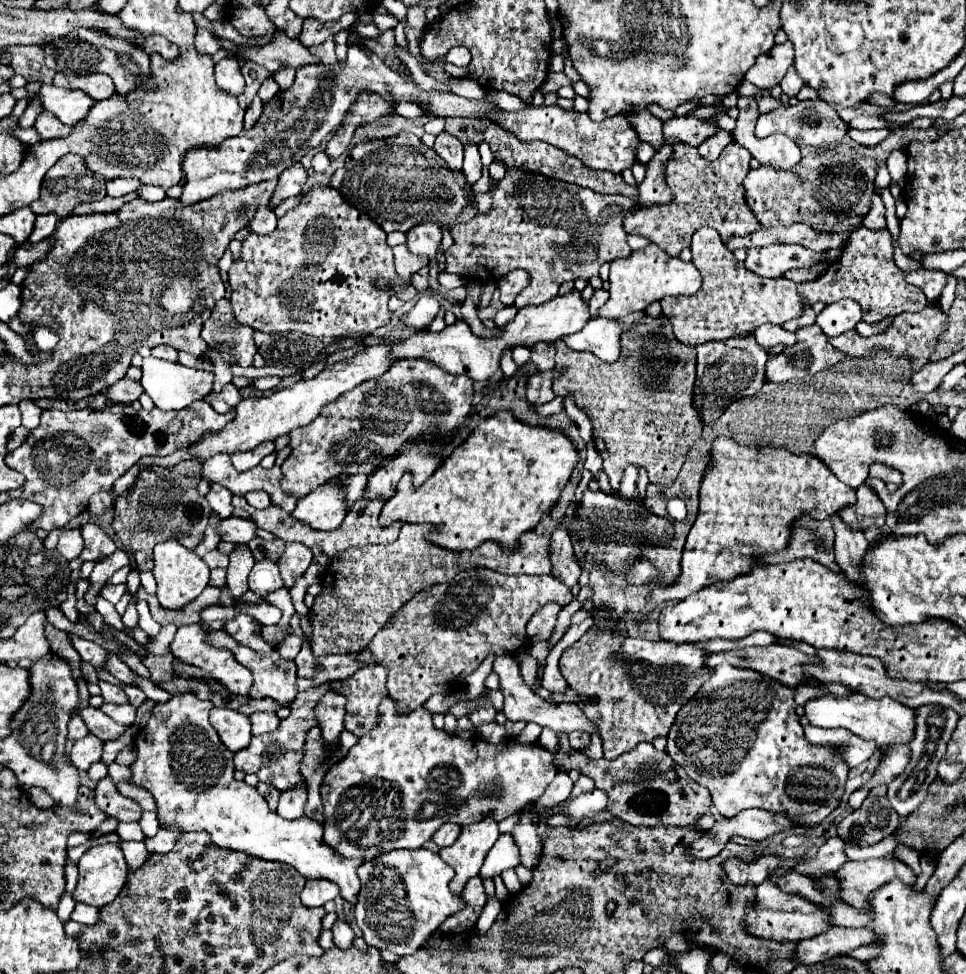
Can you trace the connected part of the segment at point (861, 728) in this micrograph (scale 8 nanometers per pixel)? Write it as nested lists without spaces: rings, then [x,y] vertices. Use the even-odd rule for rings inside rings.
[[[851,690],[847,696],[837,696],[831,692],[823,692],[821,696],[815,696],[805,702],[805,716],[813,726],[821,728],[849,728],[853,734],[861,736],[867,742],[875,742],[879,748],[885,748],[893,742],[907,744],[913,740],[915,734],[915,710],[909,706],[903,706],[895,700],[881,698],[875,700],[859,690]]]

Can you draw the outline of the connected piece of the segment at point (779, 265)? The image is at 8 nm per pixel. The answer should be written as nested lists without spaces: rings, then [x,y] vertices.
[[[761,246],[747,250],[745,268],[767,278],[779,278],[785,270],[791,268],[805,268],[817,264],[821,260],[819,252],[807,250],[803,246]]]

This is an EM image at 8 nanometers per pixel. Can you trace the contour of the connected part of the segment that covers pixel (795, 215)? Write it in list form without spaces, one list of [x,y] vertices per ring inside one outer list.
[[[905,126],[891,130],[889,138],[877,148],[835,146],[815,150],[813,154],[805,156],[797,166],[799,176],[793,176],[793,172],[779,172],[771,166],[761,166],[757,170],[751,170],[743,180],[747,204],[757,216],[757,220],[763,224],[763,228],[805,222],[817,232],[851,232],[861,226],[861,218],[871,206],[871,194],[875,190],[875,160],[887,160],[891,150],[903,148],[911,140],[937,140],[943,132],[945,130],[939,132],[937,128],[917,130]]]

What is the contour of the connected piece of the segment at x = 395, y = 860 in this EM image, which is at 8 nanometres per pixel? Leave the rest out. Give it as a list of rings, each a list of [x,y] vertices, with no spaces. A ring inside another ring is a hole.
[[[391,850],[387,854],[379,854],[375,860],[367,860],[359,866],[359,878],[361,878],[361,892],[357,896],[355,904],[355,920],[357,926],[363,932],[363,938],[369,946],[375,946],[379,950],[389,950],[393,954],[405,956],[413,954],[437,928],[439,924],[459,912],[463,908],[463,902],[459,896],[451,894],[449,880],[453,878],[453,868],[447,866],[439,854],[431,850]]]

